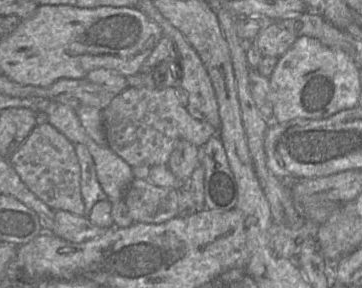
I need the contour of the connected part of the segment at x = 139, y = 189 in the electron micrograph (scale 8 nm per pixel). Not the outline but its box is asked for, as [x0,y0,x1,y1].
[123,178,178,224]

